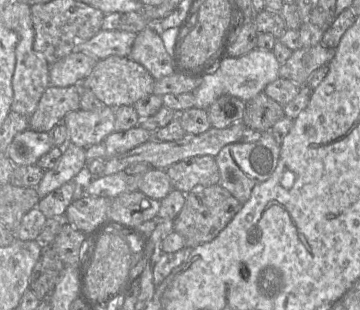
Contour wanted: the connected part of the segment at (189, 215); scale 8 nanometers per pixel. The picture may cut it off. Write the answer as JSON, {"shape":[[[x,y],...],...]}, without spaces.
{"shape":[[[221,185],[196,189],[186,194],[185,203],[173,220],[174,231],[185,240],[185,247],[194,249],[214,240],[231,222],[242,204]]]}

